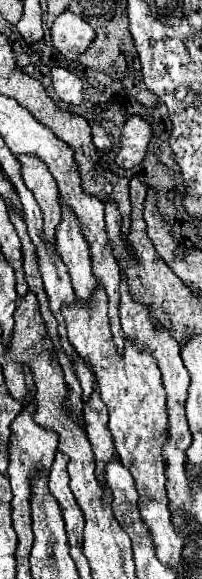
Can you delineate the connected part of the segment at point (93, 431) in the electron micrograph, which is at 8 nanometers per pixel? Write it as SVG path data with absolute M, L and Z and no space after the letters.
M94 386L94 396L84 406L84 424L86 424L88 440L96 456L96 472L100 480L104 480L104 466L114 456L114 442L112 442L112 434L108 430L106 420L108 420L106 406L102 404L98 396L98 386Z

